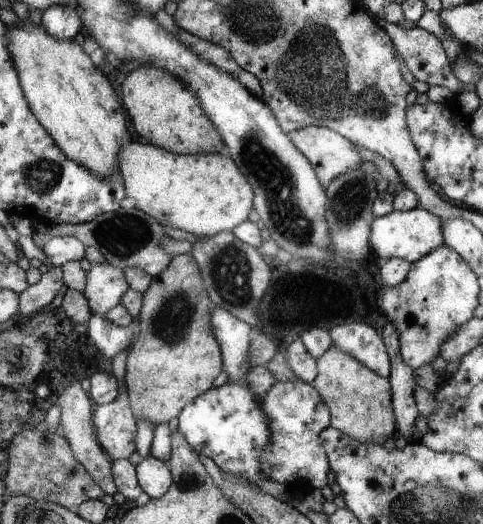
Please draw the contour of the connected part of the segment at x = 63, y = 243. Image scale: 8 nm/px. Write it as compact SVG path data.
M56 236L48 238L41 249L47 255L49 265L61 266L71 261L82 261L86 245L77 237Z

